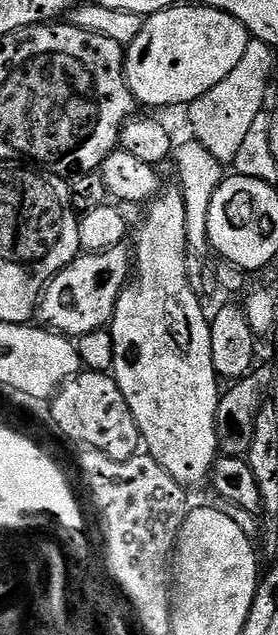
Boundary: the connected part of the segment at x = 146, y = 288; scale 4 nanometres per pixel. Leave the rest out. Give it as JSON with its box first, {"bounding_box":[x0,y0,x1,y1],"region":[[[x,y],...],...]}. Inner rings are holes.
{"bounding_box":[109,189,220,485],"region":[[[178,189],[160,194],[157,201],[150,204],[151,212],[143,219],[143,228],[135,235],[133,242],[133,281],[128,282],[126,288],[119,295],[117,313],[111,318],[109,334],[113,341],[112,368],[117,372],[117,382],[121,393],[127,396],[129,409],[141,428],[141,439],[144,444],[151,443],[149,453],[158,459],[161,466],[167,468],[167,472],[173,475],[178,483],[190,485],[199,483],[208,478],[211,468],[214,467],[216,459],[220,458],[219,442],[217,441],[217,405],[219,404],[220,388],[215,388],[217,376],[213,369],[213,345],[209,338],[209,315],[199,308],[199,299],[191,292],[191,279],[183,268],[183,251],[185,252],[185,221],[183,220],[183,193]]]}

